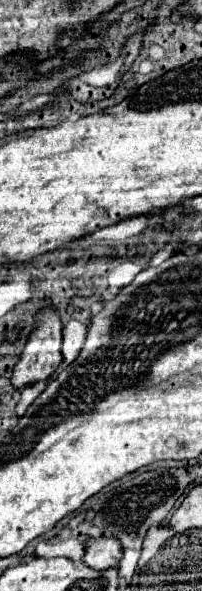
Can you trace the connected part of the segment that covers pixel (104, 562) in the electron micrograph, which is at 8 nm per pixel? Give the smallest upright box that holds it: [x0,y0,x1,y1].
[83,537,121,569]

